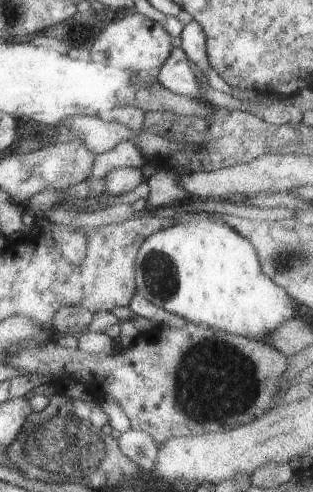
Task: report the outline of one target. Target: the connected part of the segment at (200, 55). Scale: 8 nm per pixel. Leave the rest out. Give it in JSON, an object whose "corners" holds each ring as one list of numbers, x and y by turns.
{"corners":[[191,21,183,26,180,39,182,42,180,48,188,61,193,63,197,70,204,75,211,67,206,53,206,36,202,28,195,21]]}

